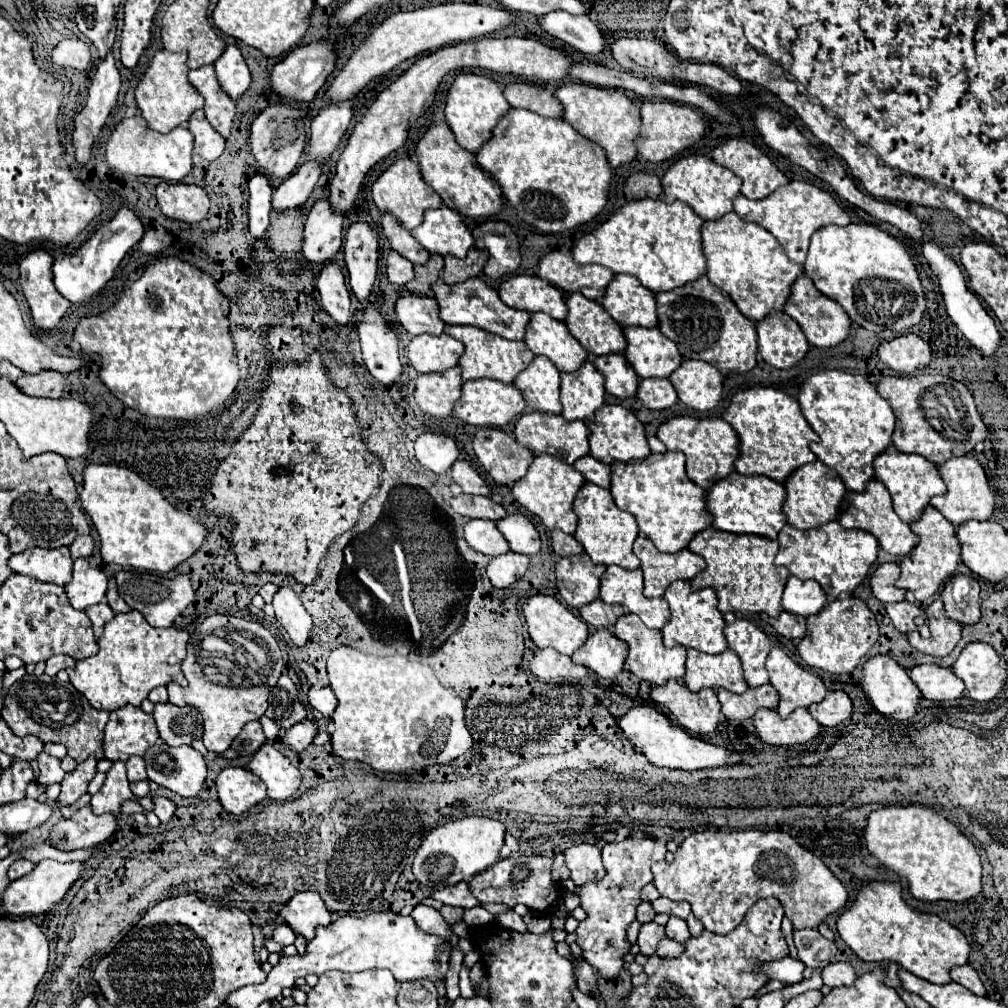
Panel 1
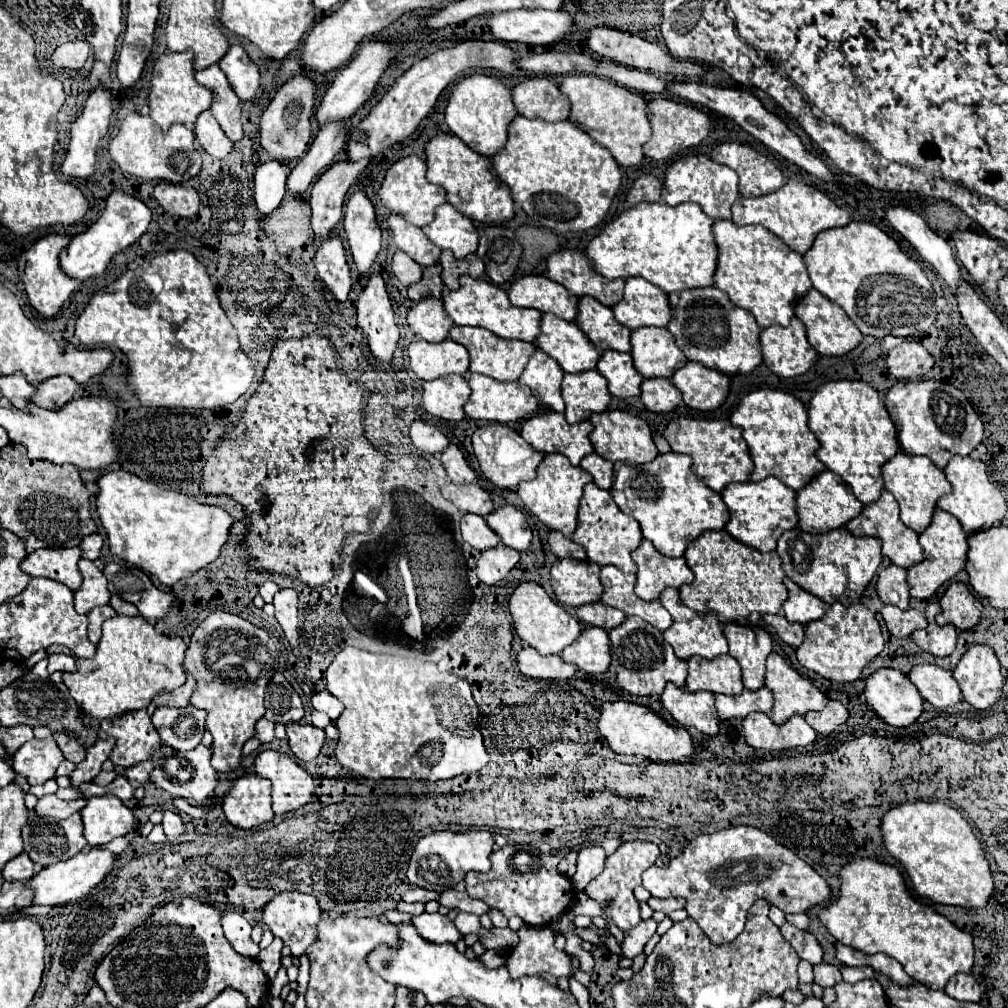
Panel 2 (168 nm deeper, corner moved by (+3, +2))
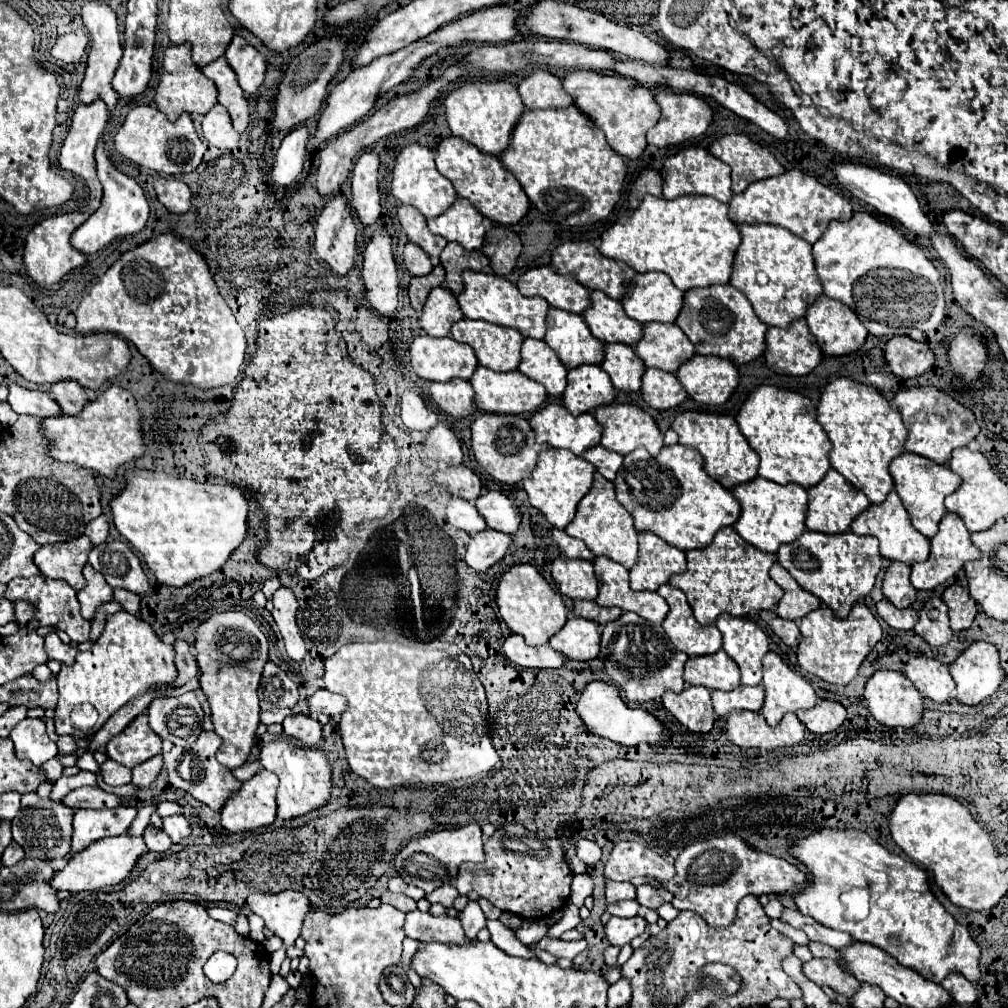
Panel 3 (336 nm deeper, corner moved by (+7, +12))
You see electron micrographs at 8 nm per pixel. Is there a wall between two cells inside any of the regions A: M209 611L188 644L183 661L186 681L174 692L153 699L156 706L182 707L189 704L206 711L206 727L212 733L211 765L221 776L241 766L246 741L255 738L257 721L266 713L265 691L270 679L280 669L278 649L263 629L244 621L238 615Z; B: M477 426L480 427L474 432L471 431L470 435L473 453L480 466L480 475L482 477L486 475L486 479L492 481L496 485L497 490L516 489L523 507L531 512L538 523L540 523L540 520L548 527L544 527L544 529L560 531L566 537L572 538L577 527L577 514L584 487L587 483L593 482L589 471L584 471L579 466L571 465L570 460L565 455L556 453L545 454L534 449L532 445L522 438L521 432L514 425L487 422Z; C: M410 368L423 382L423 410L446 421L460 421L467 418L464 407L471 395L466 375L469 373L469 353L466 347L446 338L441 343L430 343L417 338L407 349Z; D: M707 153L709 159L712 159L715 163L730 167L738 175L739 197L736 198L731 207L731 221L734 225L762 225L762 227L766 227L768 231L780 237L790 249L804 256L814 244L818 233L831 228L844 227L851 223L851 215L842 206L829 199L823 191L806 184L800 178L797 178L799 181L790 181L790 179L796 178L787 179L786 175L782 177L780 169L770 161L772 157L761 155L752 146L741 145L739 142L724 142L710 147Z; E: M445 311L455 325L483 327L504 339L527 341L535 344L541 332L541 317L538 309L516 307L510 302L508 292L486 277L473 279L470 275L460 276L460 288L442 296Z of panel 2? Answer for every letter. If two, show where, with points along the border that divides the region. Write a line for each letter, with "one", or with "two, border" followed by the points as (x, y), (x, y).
A: two, border (185, 672), (188, 672), (196, 681), (196, 686), (188, 701), (189, 703)
B: two, border (545, 454), (537, 465), (535, 477), (521, 481), (516, 488)
C: two, border (465, 376), (453, 374), (423, 382)
D: two, border (786, 178), (779, 187), (766, 194), (753, 197), (739, 196)
E: one

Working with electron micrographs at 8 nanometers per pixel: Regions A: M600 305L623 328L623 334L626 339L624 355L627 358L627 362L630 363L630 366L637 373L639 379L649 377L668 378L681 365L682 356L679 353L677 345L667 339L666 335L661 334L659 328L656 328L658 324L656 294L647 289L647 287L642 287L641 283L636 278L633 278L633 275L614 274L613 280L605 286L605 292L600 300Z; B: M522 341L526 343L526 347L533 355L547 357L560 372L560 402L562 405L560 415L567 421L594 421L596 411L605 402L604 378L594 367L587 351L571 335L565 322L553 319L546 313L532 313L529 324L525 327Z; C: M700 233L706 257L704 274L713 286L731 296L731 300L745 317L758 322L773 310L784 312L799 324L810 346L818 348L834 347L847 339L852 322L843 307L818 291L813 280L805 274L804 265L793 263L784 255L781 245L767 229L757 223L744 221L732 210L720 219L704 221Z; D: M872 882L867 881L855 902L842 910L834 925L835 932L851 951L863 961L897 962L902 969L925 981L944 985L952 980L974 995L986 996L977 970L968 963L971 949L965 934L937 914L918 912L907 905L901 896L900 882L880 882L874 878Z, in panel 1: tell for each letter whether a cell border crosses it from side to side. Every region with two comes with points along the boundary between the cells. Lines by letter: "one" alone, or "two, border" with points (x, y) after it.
A: two, border (655, 327), (631, 325), (623, 328)
B: two, border (590, 358), (584, 360), (575, 370), (560, 372)
C: two, border (803, 272), (790, 284), (782, 311)
D: two, border (967, 961), (965, 964), (956, 964), (949, 971), (949, 976), (952, 979)

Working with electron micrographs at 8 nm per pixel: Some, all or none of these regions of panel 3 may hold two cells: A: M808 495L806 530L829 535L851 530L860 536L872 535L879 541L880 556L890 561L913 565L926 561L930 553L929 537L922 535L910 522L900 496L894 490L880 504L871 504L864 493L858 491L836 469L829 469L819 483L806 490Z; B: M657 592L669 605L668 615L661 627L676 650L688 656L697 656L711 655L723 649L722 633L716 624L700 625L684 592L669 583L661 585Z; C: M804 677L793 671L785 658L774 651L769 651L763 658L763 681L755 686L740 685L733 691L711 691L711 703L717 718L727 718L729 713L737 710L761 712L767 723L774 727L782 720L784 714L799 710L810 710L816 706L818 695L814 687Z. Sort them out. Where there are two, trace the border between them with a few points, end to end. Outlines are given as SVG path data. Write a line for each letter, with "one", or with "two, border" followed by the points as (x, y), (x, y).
A: two, border (870, 503), (851, 521), (850, 529)
B: one
C: two, border (762, 684), (764, 699), (761, 711)

